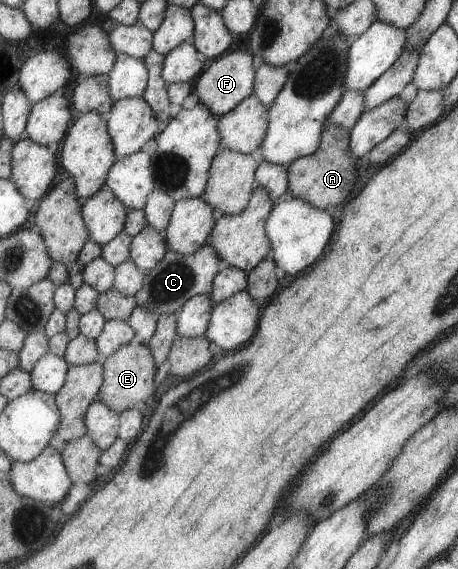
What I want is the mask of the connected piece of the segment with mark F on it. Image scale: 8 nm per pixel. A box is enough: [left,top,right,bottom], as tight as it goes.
[195,49,258,118]

